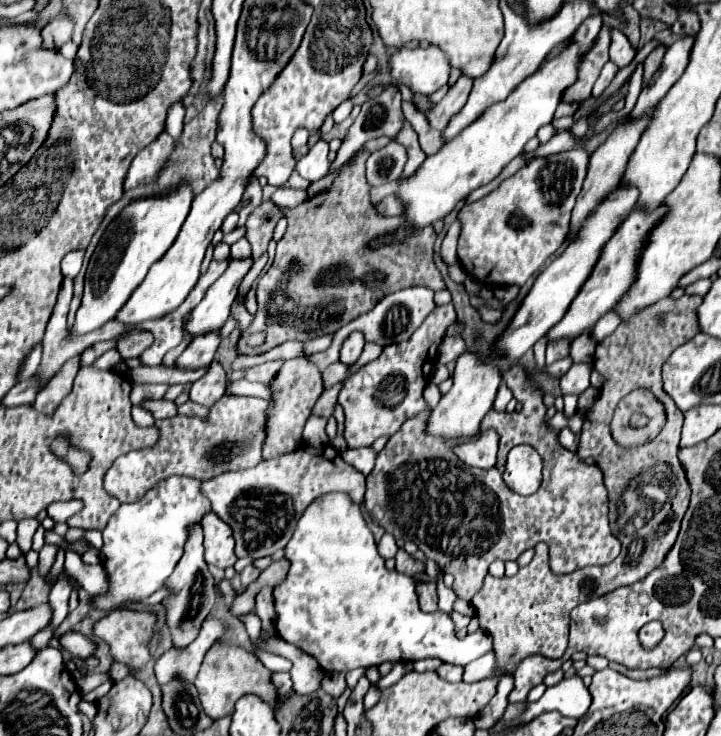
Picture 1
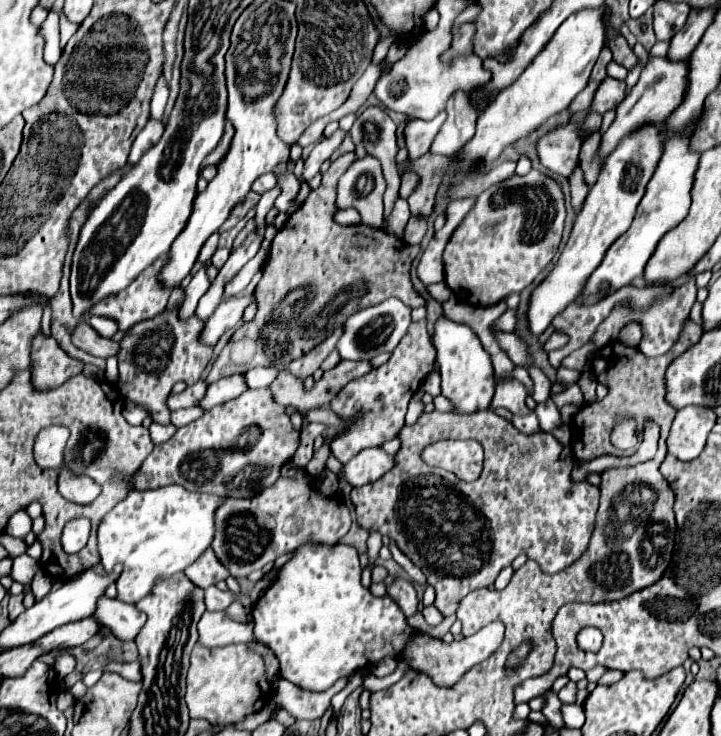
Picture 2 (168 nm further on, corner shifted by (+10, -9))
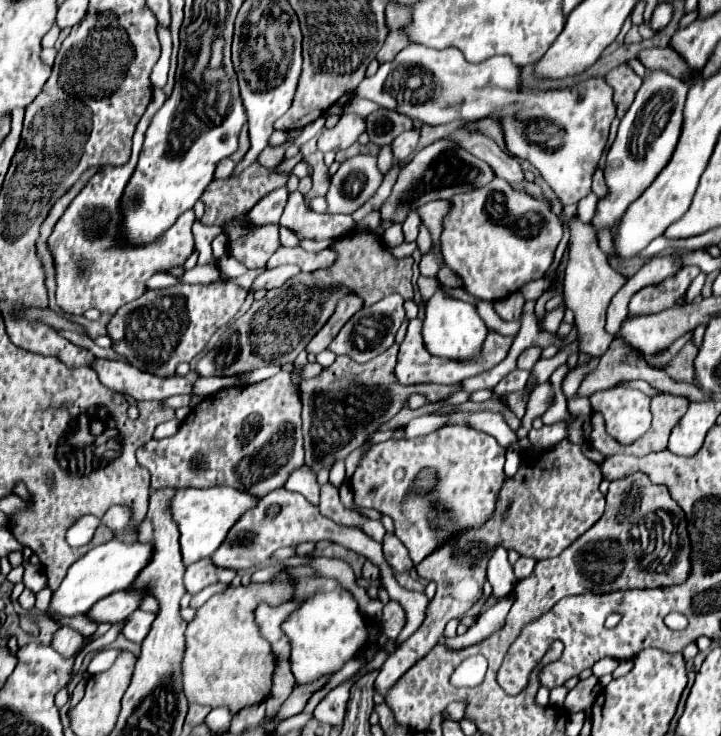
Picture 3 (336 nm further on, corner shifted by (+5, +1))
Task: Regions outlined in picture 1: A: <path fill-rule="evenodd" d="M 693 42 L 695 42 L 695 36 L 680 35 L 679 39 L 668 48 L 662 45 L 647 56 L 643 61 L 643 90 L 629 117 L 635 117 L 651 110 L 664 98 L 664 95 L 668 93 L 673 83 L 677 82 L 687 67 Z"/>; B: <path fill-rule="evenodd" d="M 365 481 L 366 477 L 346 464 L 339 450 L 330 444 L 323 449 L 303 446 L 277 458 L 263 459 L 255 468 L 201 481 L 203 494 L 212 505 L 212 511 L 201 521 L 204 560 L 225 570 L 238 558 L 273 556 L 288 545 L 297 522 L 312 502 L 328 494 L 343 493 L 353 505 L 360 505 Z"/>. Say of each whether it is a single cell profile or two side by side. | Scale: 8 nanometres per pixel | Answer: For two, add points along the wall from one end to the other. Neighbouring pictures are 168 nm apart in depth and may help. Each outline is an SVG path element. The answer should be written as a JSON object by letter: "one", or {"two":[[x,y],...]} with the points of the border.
{"A":{"two":[[666,47],[659,68],[651,76],[648,84],[643,89]]},"B":{"two":[[212,511],[231,530],[234,552],[238,557]]}}

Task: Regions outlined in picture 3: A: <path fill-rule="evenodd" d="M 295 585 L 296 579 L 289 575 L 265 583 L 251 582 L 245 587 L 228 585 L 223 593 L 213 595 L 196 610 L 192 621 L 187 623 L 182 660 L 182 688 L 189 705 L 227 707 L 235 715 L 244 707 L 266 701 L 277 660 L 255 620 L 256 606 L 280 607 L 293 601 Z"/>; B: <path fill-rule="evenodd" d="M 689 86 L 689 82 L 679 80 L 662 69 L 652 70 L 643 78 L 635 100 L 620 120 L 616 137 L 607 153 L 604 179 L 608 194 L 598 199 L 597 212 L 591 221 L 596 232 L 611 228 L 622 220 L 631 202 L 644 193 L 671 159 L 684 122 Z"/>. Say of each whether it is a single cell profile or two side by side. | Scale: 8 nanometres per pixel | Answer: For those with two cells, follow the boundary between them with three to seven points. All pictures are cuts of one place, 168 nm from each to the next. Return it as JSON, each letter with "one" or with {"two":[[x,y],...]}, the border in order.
{"A":"one","B":"one"}

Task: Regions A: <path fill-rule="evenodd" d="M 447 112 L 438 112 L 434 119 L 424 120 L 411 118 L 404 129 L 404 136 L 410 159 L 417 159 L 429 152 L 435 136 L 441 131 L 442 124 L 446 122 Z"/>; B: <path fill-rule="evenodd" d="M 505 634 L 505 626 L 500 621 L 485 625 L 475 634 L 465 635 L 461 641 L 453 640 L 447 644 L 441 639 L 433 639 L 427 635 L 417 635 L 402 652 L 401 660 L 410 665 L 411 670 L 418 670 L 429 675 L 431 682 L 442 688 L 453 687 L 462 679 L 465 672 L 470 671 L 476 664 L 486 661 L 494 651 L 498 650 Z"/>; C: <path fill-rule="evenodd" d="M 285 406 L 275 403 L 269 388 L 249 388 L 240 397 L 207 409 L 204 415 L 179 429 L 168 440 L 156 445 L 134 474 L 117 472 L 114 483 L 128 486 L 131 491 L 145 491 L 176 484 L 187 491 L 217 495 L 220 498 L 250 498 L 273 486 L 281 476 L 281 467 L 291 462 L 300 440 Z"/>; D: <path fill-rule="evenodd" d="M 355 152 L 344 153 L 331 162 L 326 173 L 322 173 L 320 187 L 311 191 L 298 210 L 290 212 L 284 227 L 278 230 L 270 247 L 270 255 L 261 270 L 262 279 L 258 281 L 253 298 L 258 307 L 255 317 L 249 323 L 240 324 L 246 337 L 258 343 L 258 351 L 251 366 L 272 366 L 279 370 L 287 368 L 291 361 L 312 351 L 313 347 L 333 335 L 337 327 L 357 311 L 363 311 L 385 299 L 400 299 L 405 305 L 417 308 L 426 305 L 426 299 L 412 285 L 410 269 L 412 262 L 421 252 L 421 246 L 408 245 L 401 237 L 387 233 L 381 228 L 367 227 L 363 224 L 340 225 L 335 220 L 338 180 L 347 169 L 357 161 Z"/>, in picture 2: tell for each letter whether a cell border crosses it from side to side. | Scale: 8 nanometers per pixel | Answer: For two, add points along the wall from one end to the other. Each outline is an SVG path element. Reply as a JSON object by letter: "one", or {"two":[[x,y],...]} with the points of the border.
{"A":"one","B":"one","C":"one","D":"one"}

